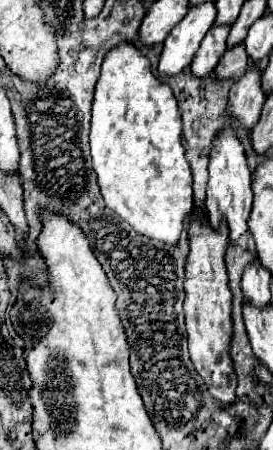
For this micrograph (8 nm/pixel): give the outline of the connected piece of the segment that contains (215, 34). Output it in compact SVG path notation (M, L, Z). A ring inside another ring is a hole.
M213 26L207 32L191 64L191 72L195 78L205 78L215 70L217 62L227 50L227 34L229 34L229 26Z

